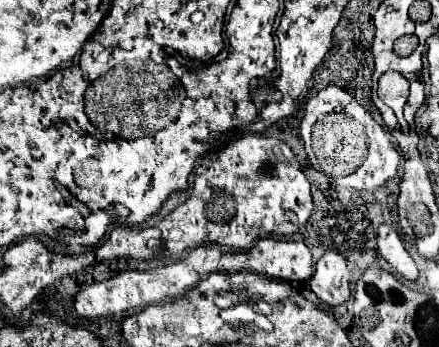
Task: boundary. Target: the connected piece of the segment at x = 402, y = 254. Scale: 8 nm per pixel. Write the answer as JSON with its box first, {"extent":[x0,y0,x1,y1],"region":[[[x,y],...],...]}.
{"extent":[377,225,417,281],"region":[[[381,225],[377,231],[377,249],[379,255],[407,281],[415,281],[417,279],[417,267],[415,261],[411,259],[411,255],[405,251],[405,245],[401,241],[401,237],[397,235],[395,229],[391,229],[389,225]]]}

